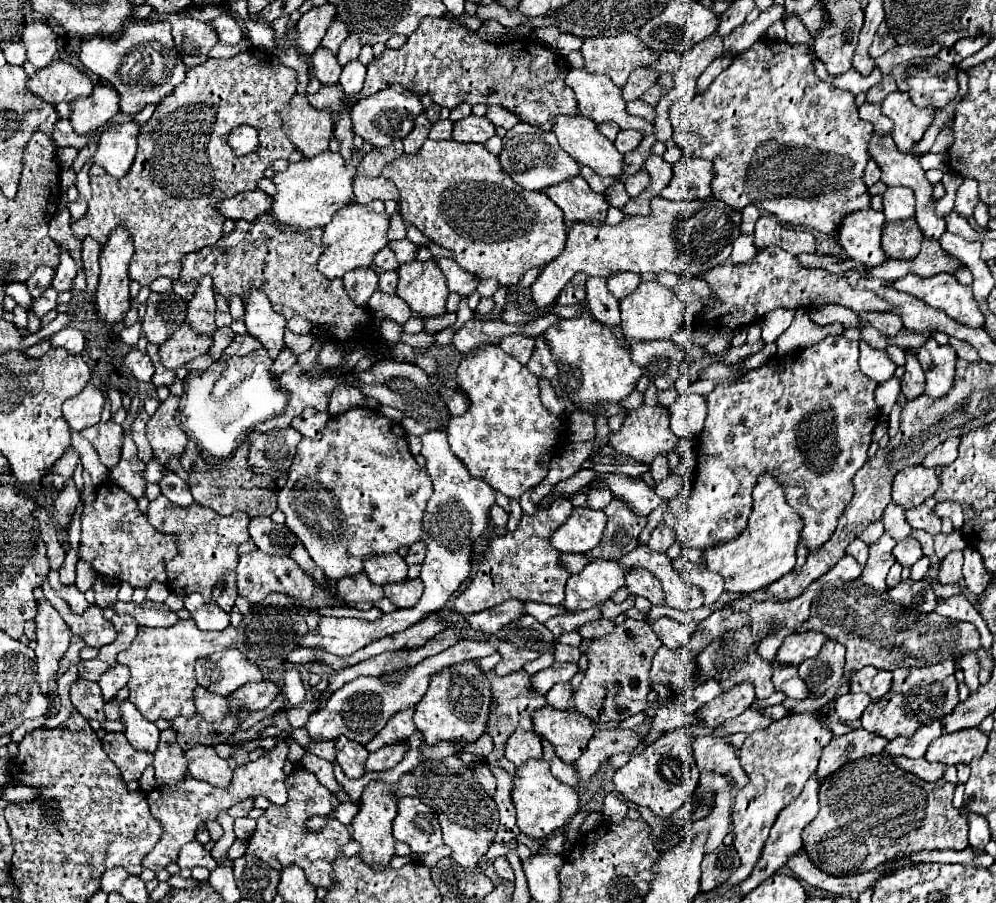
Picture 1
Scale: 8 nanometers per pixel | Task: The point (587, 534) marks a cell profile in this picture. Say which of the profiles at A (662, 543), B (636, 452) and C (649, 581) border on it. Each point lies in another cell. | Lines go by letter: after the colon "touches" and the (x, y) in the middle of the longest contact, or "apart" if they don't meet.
A: apart
B: apart
C: apart

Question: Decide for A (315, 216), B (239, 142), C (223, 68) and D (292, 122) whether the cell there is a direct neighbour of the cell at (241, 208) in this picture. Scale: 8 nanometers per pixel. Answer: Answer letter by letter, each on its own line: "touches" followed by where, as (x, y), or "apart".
A: touches (271, 204)
B: apart
C: touches (230, 197)
D: apart

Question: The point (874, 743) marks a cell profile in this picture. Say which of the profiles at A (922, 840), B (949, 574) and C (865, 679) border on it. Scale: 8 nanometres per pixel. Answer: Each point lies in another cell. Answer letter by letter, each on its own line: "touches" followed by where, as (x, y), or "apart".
A: touches (851, 761)
B: apart
C: apart

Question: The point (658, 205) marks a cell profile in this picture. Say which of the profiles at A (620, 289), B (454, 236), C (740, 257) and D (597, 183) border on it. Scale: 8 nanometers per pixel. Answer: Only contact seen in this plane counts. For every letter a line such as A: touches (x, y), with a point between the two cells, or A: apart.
A: touches (624, 271)
B: touches (563, 248)
C: touches (732, 247)
D: apart

